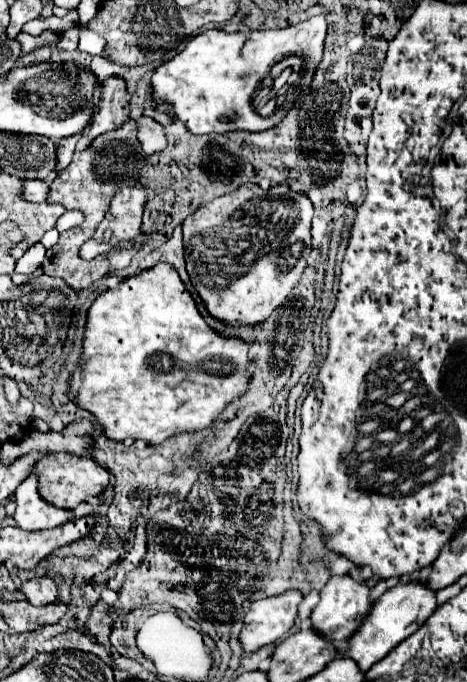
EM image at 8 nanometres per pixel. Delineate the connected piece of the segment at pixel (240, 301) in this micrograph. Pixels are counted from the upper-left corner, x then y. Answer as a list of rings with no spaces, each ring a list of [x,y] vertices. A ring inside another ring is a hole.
[[[244,184],[188,216],[182,224],[186,268],[208,312],[220,320],[226,320],[228,324],[254,324],[264,322],[274,308],[282,306],[306,270],[306,256],[312,250],[312,218],[312,202],[304,200],[302,196],[300,200],[282,196],[276,198],[268,192],[262,192],[258,184]]]

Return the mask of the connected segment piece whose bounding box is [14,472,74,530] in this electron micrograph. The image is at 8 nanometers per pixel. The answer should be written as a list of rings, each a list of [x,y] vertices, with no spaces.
[[[32,472],[18,488],[16,488],[16,526],[24,530],[48,530],[60,524],[66,524],[74,518],[72,510],[56,508],[40,496],[38,476]]]

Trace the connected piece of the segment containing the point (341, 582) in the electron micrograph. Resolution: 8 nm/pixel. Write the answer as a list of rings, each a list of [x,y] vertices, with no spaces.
[[[350,574],[342,576],[330,576],[326,586],[320,590],[320,602],[312,610],[312,626],[324,634],[328,640],[338,642],[338,640],[348,640],[358,628],[348,628],[352,622],[364,622],[368,612],[374,606],[374,600],[370,598],[372,586],[368,586],[368,580],[356,580]]]

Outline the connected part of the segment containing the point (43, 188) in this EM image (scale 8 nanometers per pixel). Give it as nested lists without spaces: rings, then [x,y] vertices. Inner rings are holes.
[[[26,180],[24,184],[24,198],[32,202],[46,202],[50,186],[42,180]]]

